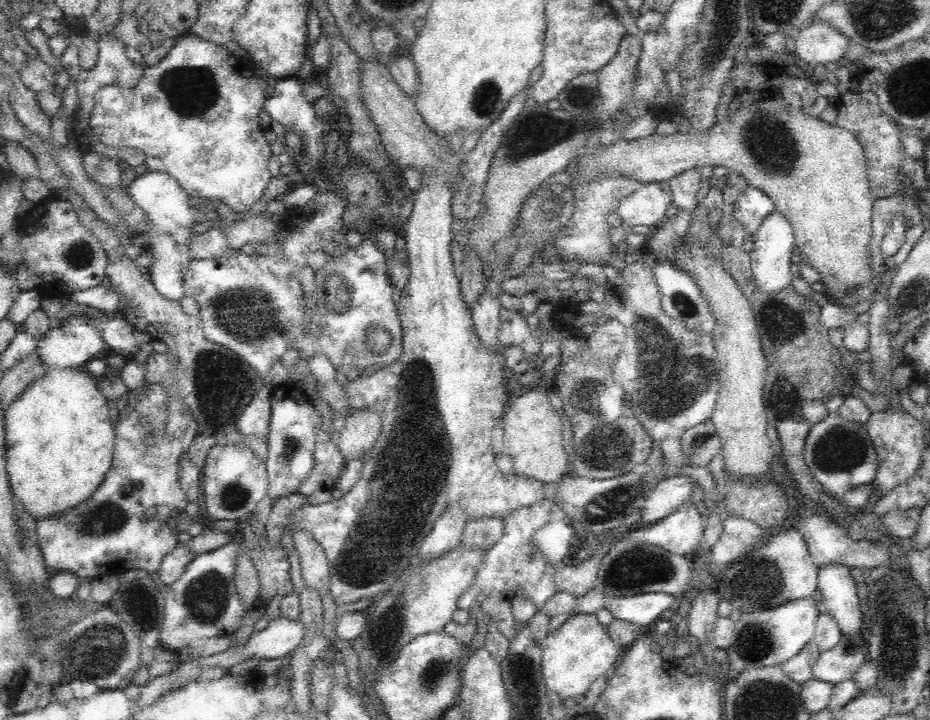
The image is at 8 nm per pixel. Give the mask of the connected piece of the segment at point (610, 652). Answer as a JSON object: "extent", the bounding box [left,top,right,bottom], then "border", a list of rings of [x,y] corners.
{"extent":[540,613,623,698],"border":[[[578,613],[568,618],[558,629],[548,633],[540,643],[541,673],[548,690],[556,692],[560,698],[582,698],[588,692],[588,687],[605,675],[608,668],[618,664],[623,649],[616,644],[608,634],[607,627],[598,621],[594,613]]]}

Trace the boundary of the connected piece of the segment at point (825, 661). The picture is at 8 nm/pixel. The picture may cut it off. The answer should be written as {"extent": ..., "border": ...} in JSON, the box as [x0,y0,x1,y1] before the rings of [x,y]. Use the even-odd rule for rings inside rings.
{"extent":[812,632,867,685],"border":[[[866,632],[855,635],[841,635],[838,644],[821,652],[813,665],[812,676],[833,685],[850,680],[860,665],[867,662]]]}

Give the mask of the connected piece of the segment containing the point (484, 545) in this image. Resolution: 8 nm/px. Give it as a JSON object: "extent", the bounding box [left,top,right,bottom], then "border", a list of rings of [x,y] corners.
{"extent":[462,518,504,551],"border":[[[472,518],[464,527],[462,545],[478,551],[488,550],[502,538],[504,520],[500,518]]]}

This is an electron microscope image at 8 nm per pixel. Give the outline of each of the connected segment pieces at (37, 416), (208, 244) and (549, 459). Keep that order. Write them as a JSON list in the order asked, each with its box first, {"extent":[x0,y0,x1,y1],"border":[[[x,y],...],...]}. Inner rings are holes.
[{"extent":[3,369,115,520],"border":[[[50,369],[3,414],[11,491],[34,520],[80,506],[96,492],[112,466],[115,425],[95,378],[86,370]]]},{"extent":[188,227,228,260],"border":[[[211,227],[207,232],[194,233],[188,240],[188,249],[191,258],[196,260],[222,256],[228,250],[226,231],[222,227]]]},{"extent":[503,390,571,482],"border":[[[544,390],[526,392],[509,402],[503,412],[504,422],[503,454],[512,459],[515,474],[529,479],[560,482],[566,472],[571,471],[562,436],[562,420],[554,410]]]}]

